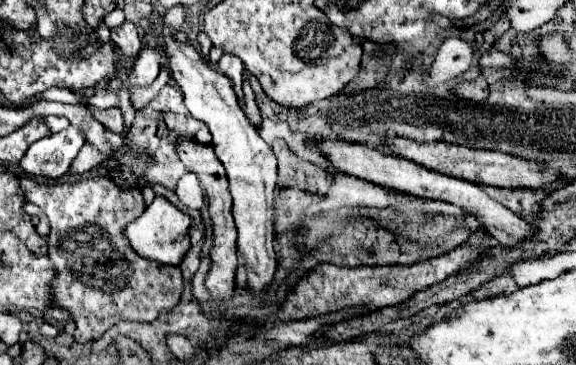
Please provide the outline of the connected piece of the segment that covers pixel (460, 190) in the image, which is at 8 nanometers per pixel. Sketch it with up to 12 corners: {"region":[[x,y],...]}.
{"region":[[321,142],[337,170],[449,202],[501,246],[535,226],[477,184],[355,142]]}

